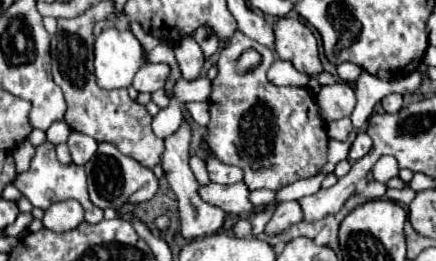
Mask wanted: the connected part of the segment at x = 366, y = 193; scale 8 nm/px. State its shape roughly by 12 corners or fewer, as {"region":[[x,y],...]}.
{"region":[[371,181],[357,195],[367,199],[381,199],[385,185]]}

